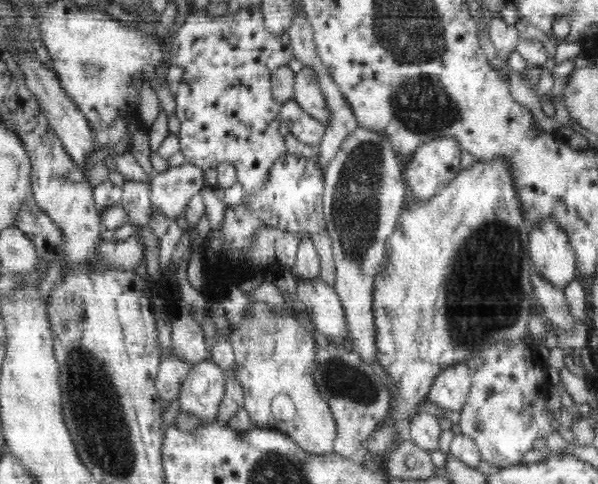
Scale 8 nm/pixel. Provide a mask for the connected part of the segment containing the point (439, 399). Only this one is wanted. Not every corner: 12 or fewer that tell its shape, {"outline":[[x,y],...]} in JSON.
{"outline":[[466,363],[435,376],[430,403],[459,411],[471,387]]}

